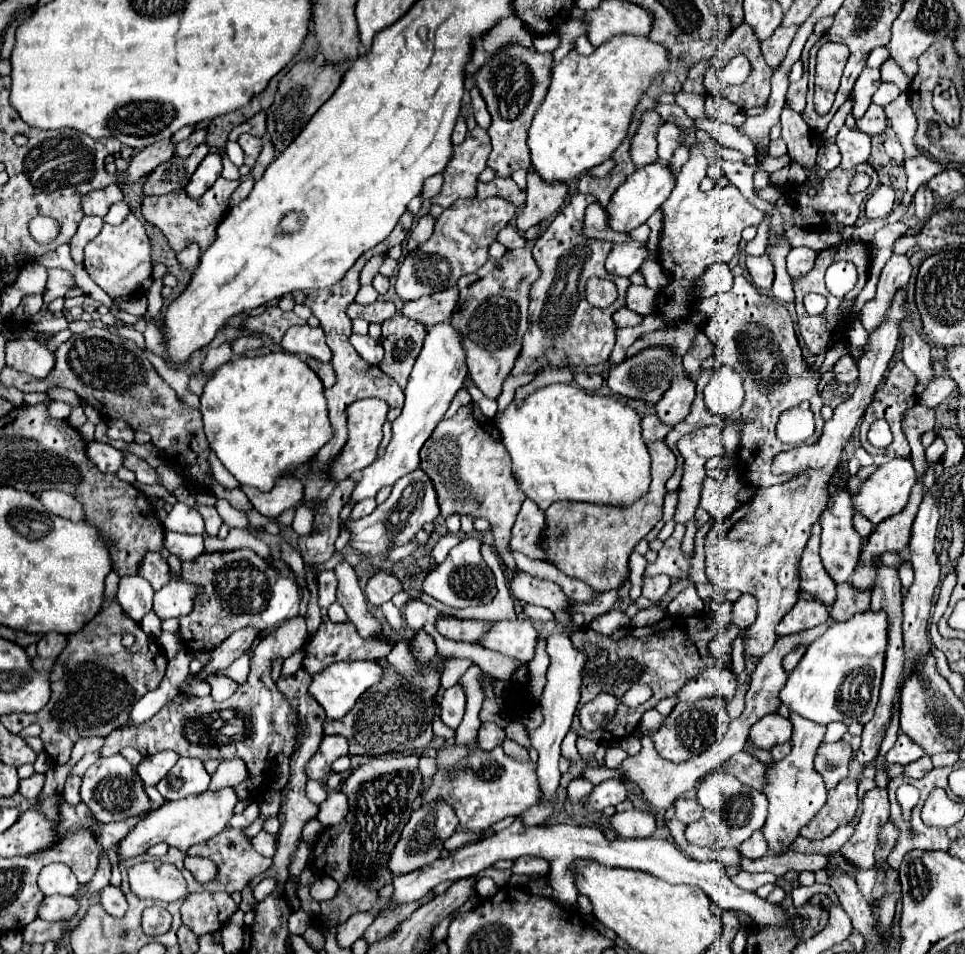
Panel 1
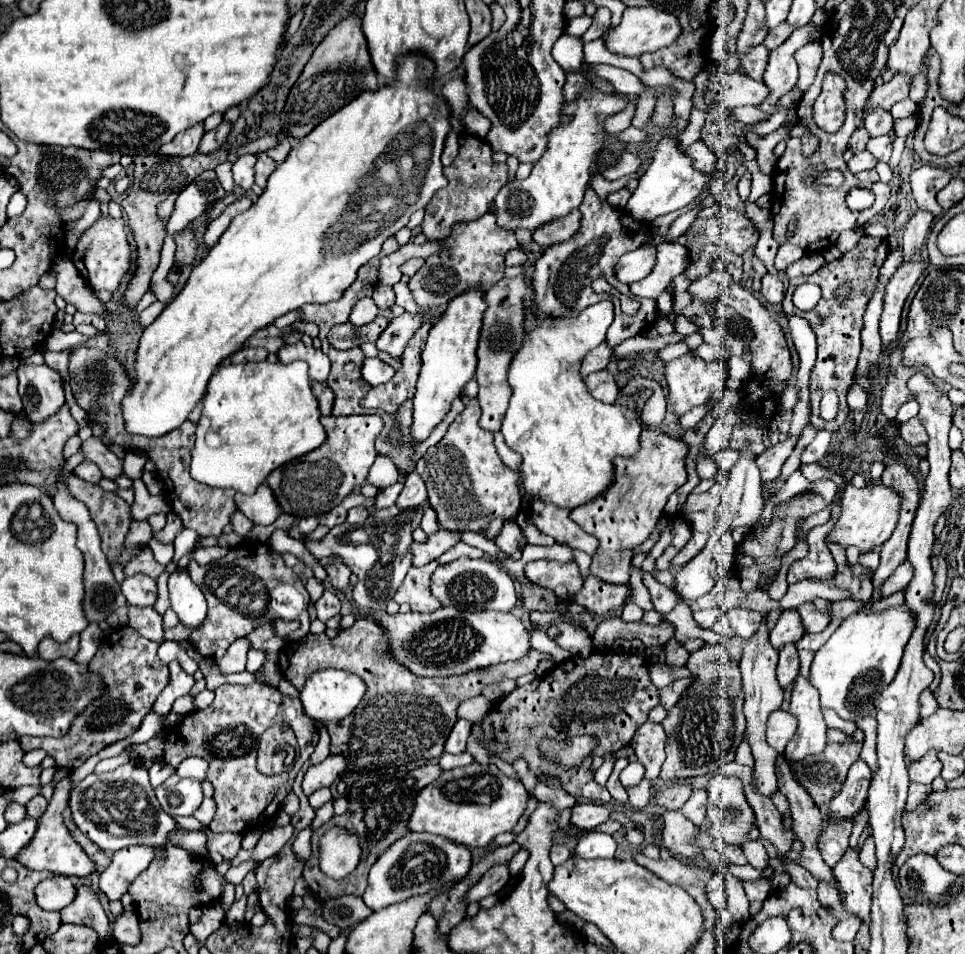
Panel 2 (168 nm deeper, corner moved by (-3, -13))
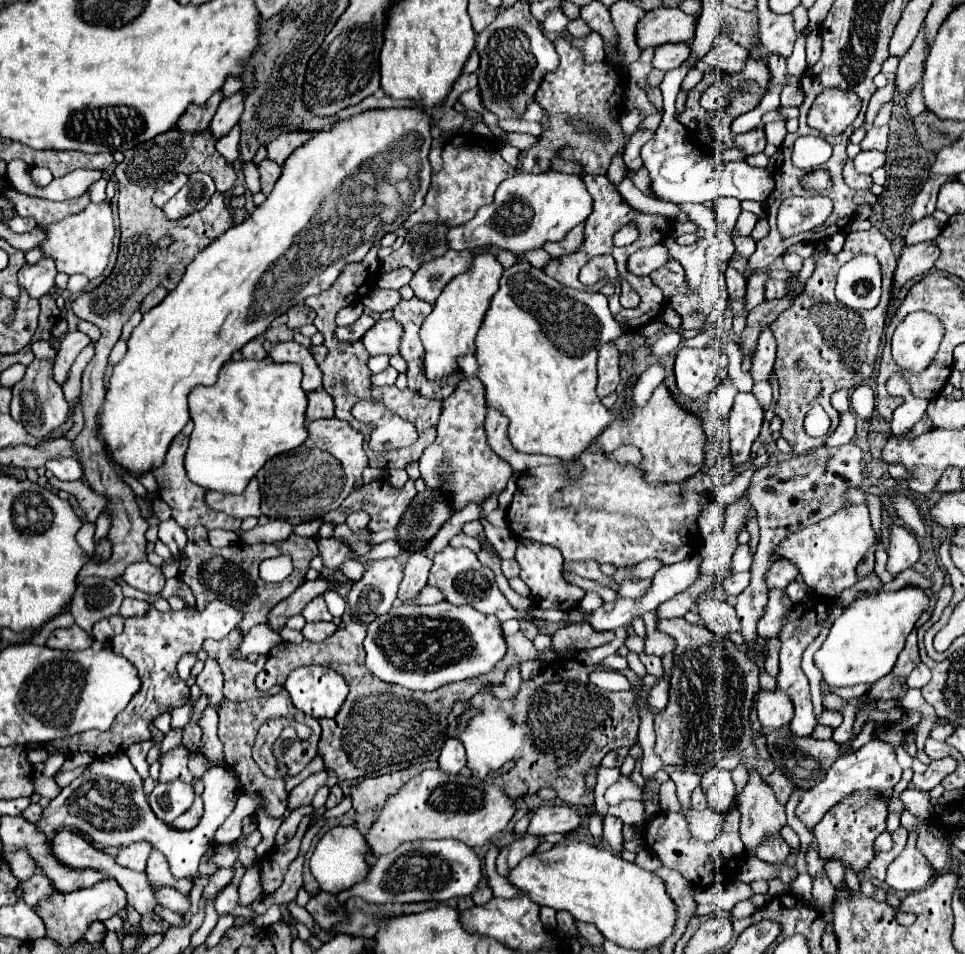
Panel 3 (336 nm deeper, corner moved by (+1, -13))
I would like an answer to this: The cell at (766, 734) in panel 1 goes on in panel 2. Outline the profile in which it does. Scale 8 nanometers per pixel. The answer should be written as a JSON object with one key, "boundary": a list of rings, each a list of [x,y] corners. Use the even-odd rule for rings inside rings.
{"boundary":[[[774,710],[768,718],[768,730],[766,730],[766,740],[772,748],[778,752],[784,752],[788,740],[796,732],[796,718],[788,710]]]}

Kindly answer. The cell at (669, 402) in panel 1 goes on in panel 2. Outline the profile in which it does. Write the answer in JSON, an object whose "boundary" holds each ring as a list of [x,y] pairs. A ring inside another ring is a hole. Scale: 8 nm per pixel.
{"boundary":[[[680,356],[666,364],[670,402],[678,416],[704,404],[714,390],[722,390],[728,380],[728,362],[706,362],[700,356]]]}

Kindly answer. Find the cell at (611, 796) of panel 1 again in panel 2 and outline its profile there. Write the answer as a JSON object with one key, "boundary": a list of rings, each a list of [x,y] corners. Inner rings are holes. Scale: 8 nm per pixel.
{"boundary":[[[580,802],[572,806],[570,824],[578,830],[594,830],[598,824],[606,822],[610,818],[610,810],[592,802]]]}

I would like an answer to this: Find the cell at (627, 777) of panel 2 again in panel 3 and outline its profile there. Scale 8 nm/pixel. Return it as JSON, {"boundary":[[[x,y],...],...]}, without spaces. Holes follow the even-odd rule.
{"boundary":[[[620,776],[618,782],[606,790],[606,802],[618,804],[626,798],[642,798],[642,788],[630,776]]]}

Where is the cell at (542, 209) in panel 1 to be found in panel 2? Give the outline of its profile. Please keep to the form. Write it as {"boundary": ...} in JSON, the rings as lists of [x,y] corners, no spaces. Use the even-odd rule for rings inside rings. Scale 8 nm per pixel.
{"boundary":[[[572,210],[572,214],[568,214],[566,218],[554,220],[550,224],[544,224],[542,228],[538,228],[532,234],[532,238],[534,238],[534,242],[548,248],[554,244],[562,244],[564,240],[570,240],[578,230],[580,230],[580,210]]]}

